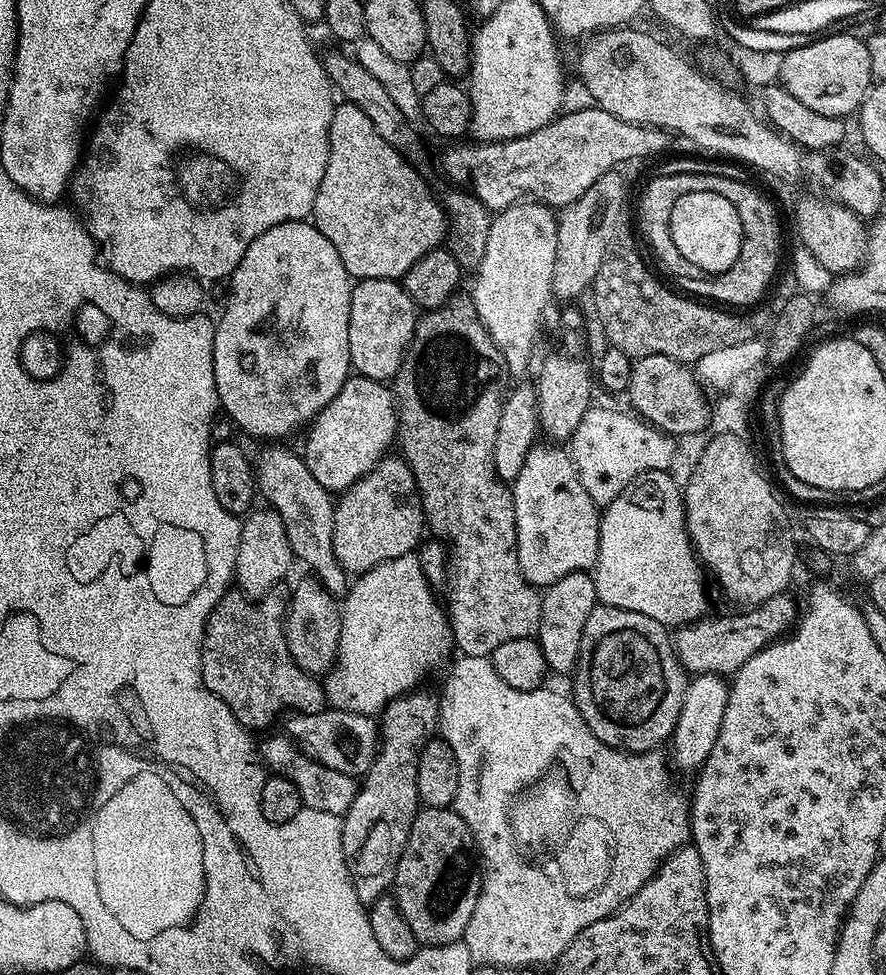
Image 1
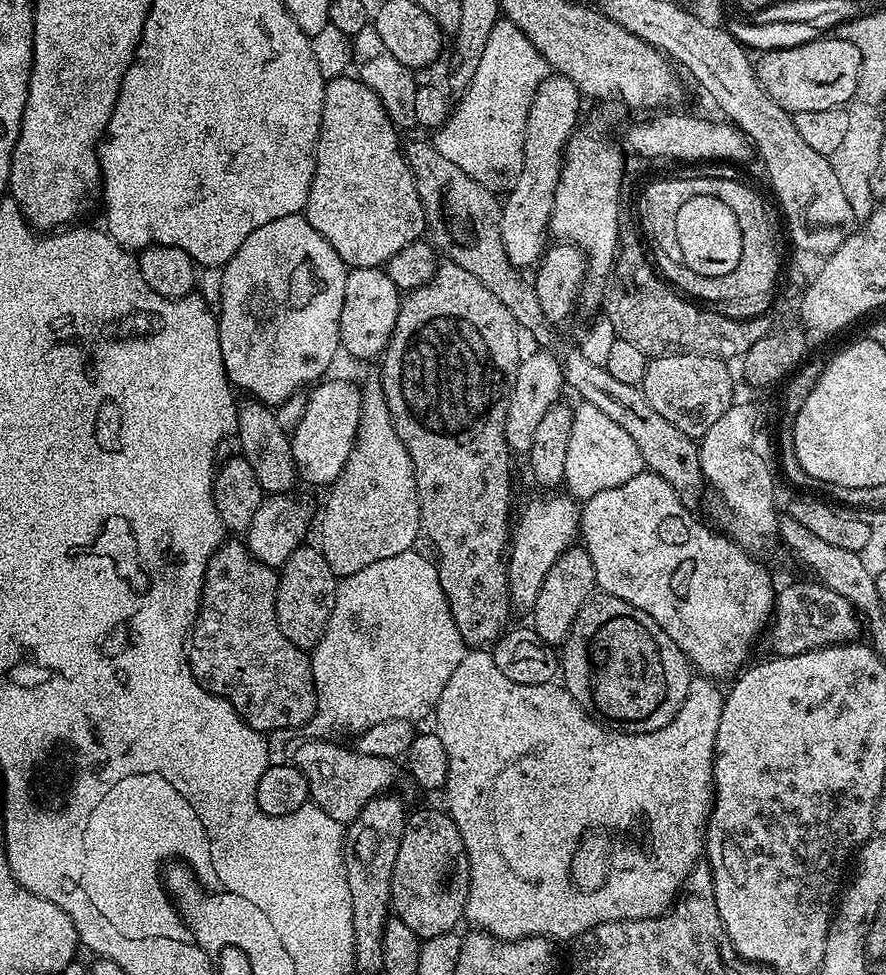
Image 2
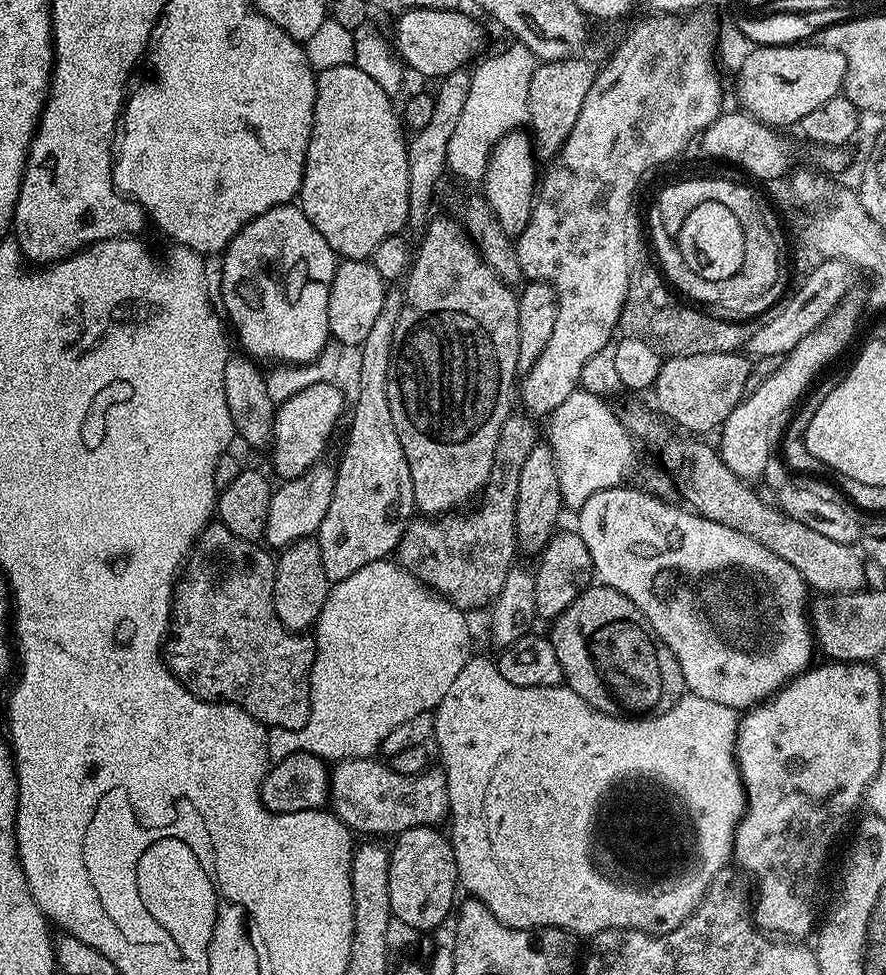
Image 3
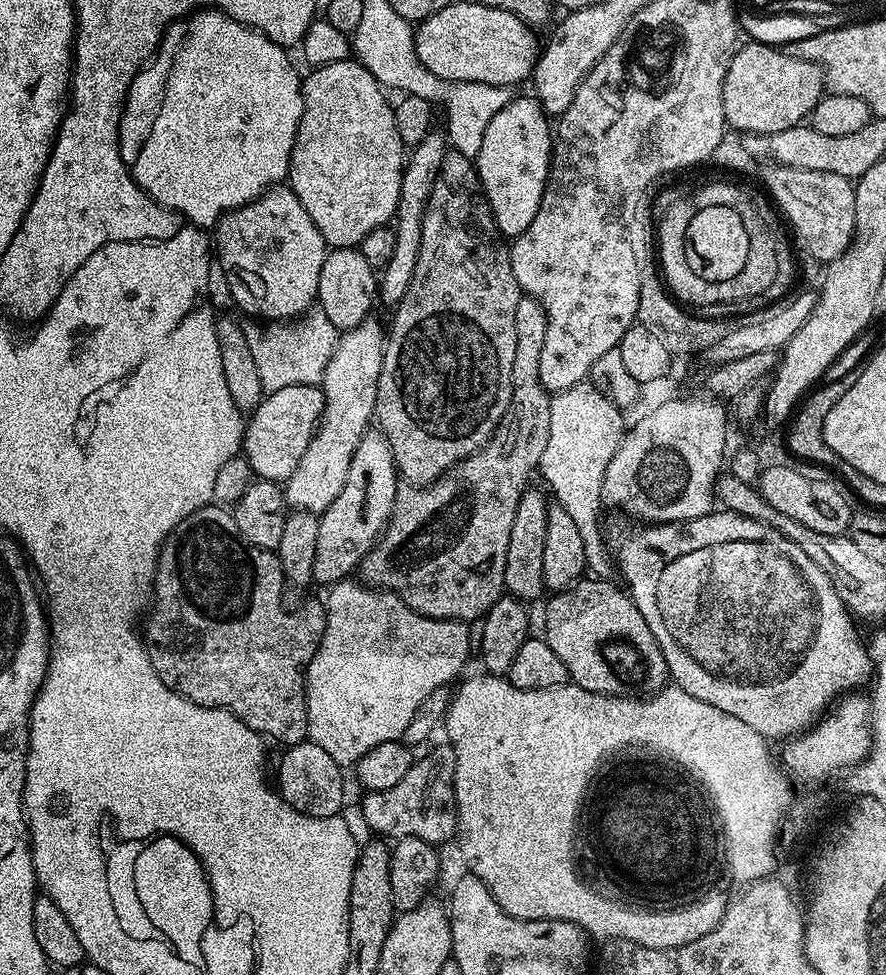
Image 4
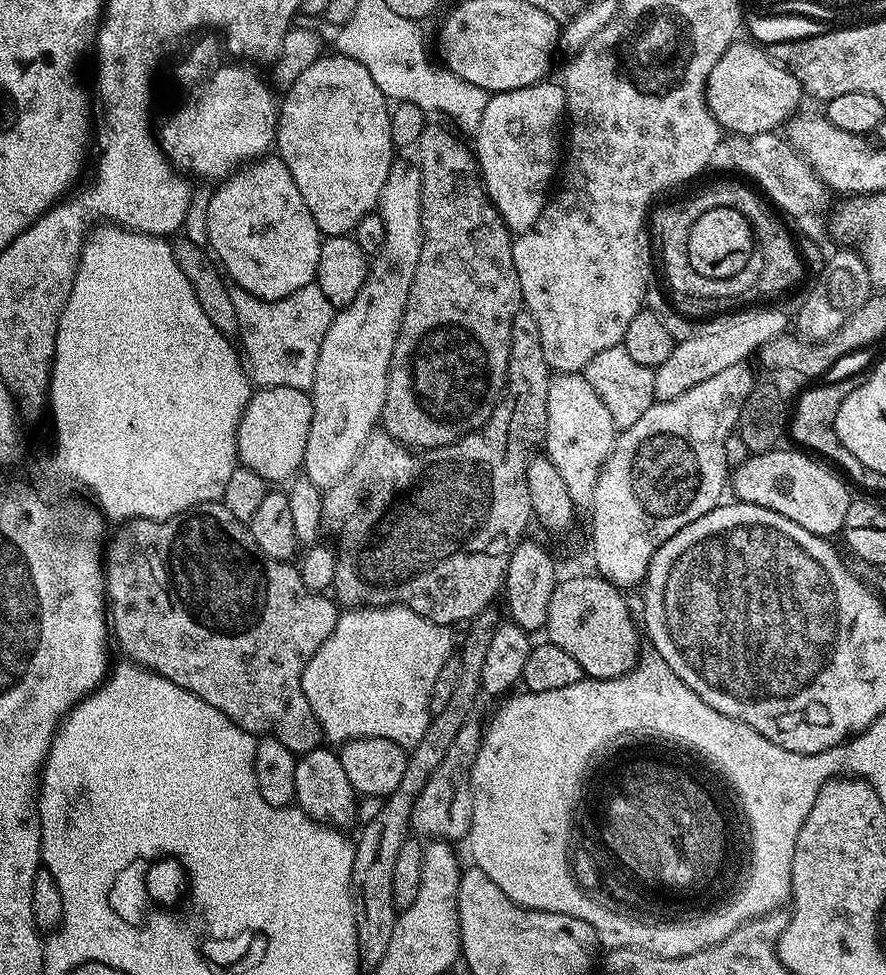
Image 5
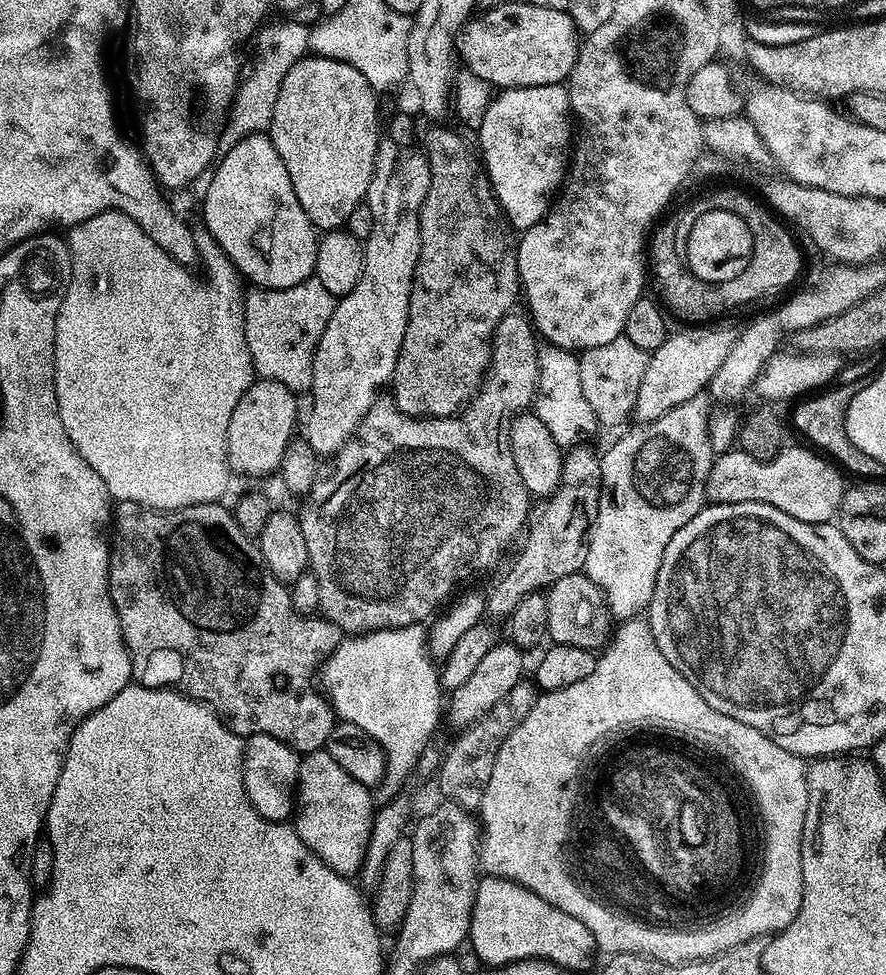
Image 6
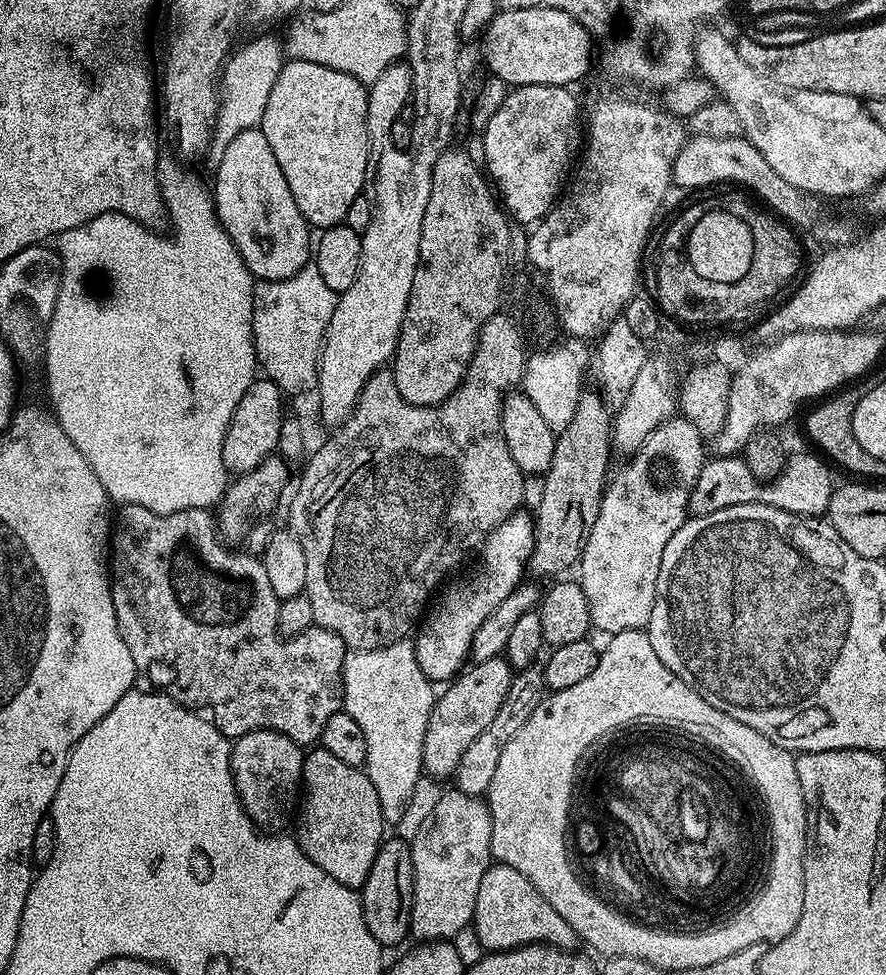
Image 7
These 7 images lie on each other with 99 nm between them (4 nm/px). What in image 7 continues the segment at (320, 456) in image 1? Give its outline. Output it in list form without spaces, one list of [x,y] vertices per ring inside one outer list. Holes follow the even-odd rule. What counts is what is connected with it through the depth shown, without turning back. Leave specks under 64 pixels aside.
[[[267,378],[253,380],[246,394],[242,394],[242,402],[238,402],[238,410],[234,410],[234,418],[230,418],[230,426],[222,442],[222,462],[227,472],[245,476],[277,451],[286,415],[283,399],[280,387]]]

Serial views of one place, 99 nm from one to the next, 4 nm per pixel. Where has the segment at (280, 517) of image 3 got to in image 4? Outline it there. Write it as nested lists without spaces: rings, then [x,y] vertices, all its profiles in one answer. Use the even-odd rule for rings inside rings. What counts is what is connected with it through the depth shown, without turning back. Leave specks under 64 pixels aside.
[[[375,318],[364,320],[349,332],[339,333],[336,349],[326,366],[322,385],[324,412],[320,415],[320,423],[316,425],[316,434],[310,446],[306,446],[302,462],[298,462],[294,474],[290,474],[283,485],[284,499],[289,509],[319,514],[327,510],[338,494],[342,494],[342,486],[346,486],[346,474],[350,474],[354,450],[358,450],[358,442],[362,442],[370,430],[376,414],[376,395],[385,343],[385,325],[380,325]]]

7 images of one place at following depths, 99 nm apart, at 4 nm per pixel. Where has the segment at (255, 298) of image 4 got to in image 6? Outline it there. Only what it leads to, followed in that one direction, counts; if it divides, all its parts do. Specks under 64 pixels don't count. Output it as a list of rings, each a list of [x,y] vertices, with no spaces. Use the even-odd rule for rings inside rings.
[[[256,132],[242,138],[232,150],[215,161],[212,172],[214,178],[202,203],[207,235],[216,241],[226,258],[230,258],[241,277],[258,288],[289,288],[313,275],[316,271],[318,230],[310,218],[306,218],[306,210],[302,210],[302,202],[298,202],[298,194],[294,194],[286,162],[282,162],[282,154],[274,150],[272,137]]]

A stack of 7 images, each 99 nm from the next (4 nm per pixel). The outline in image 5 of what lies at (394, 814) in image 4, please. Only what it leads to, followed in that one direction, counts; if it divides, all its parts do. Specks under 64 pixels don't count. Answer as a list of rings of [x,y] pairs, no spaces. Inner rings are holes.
[[[467,722],[455,735],[450,750],[433,776],[422,786],[413,807],[411,827],[421,832],[424,838],[435,838],[449,842],[463,841],[470,830],[472,821],[472,767],[480,749],[481,725]]]

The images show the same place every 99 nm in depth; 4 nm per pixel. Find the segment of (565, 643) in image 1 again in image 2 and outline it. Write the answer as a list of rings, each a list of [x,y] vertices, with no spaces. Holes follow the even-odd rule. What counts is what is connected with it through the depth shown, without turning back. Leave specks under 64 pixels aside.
[[[573,546],[554,562],[550,574],[546,574],[546,582],[542,582],[542,590],[530,610],[530,627],[542,638],[542,642],[553,646],[563,645],[568,637],[570,626],[574,626],[574,618],[578,618],[578,610],[597,591],[594,562],[590,562],[590,554],[583,546]]]

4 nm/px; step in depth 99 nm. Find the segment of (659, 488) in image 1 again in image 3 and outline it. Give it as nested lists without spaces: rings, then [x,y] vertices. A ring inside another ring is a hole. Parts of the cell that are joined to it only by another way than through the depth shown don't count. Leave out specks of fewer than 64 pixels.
[[[621,486],[602,490],[598,494],[590,494],[590,498],[586,498],[584,505],[578,509],[577,516],[580,517],[577,518],[574,528],[580,533],[582,542],[586,542],[586,550],[590,550],[592,571],[598,577],[599,583],[606,584],[609,588],[621,592],[626,598],[630,598],[630,602],[634,602],[634,606],[638,606],[638,610],[646,614],[650,626],[654,626],[656,637],[666,642],[666,646],[670,646],[674,658],[678,658],[678,666],[682,666],[685,689],[693,696],[706,698],[706,702],[718,702],[722,706],[747,710],[761,700],[767,700],[779,688],[783,688],[792,677],[808,671],[813,663],[814,637],[810,612],[806,607],[810,600],[810,589],[805,584],[802,574],[798,574],[798,570],[794,570],[790,562],[778,558],[774,550],[766,550],[762,542],[754,542],[754,538],[746,538],[746,534],[740,533],[739,530],[730,530],[730,526],[722,526],[722,522],[710,522],[710,518],[697,516],[695,512],[679,503],[668,504],[672,502],[652,495],[643,487],[628,487]]]

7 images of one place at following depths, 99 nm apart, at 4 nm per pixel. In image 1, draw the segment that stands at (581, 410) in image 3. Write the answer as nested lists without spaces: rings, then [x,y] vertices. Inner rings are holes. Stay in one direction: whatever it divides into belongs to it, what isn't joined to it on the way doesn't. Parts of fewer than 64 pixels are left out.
[[[599,406],[588,408],[570,441],[570,455],[578,470],[578,478],[597,506],[614,502],[614,498],[618,498],[618,494],[622,494],[622,490],[643,472],[671,469],[672,459],[678,456],[678,444],[671,435],[628,412]]]

